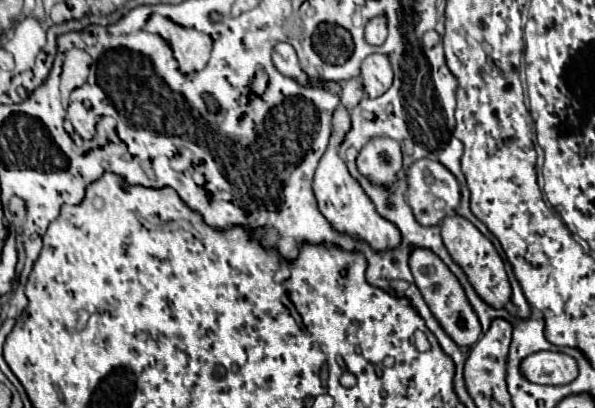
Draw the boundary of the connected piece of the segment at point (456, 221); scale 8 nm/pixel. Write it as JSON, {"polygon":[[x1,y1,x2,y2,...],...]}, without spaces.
{"polygon":[[447,216,441,224,441,236,443,236,443,244,449,252,449,256,453,258,455,264,461,266,461,270,469,278,471,286,475,288,475,292,491,308,505,308,505,304,511,300,511,284,505,274,503,260,497,254,491,240,487,236,483,236,467,218,461,218,461,216]]}

